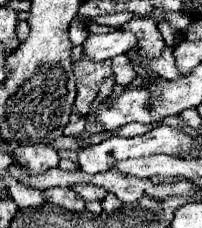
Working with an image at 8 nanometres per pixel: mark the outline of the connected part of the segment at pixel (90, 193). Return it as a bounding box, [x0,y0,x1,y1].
[72,184,108,202]

